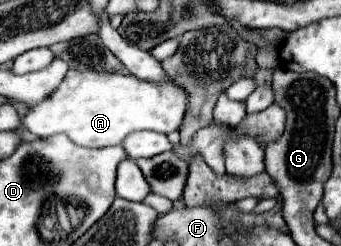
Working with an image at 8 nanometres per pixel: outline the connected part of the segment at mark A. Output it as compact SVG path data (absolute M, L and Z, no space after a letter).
M69 70L59 90L55 90L47 100L43 100L43 104L37 104L35 108L27 110L23 126L39 138L49 138L53 134L65 132L79 146L103 148L117 146L131 132L139 130L155 130L163 134L179 130L187 106L187 92L171 78L167 82L155 84L119 72Z

